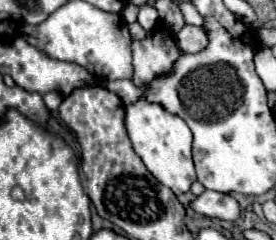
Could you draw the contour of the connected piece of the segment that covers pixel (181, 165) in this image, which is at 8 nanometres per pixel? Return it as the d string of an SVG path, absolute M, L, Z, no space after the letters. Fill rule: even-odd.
M139 97L135 103L125 105L125 127L135 153L141 157L151 175L175 195L189 191L197 177L191 161L191 129L187 123L179 115L169 113L163 105Z

